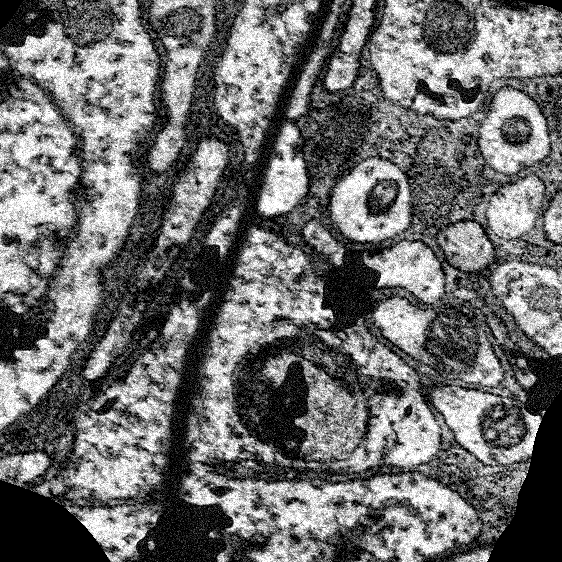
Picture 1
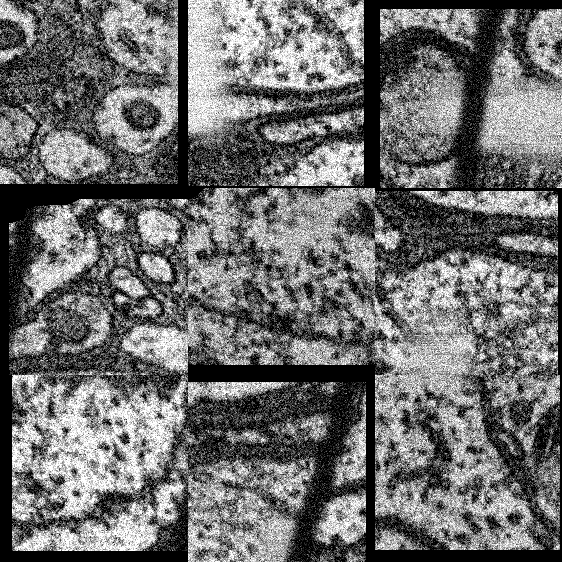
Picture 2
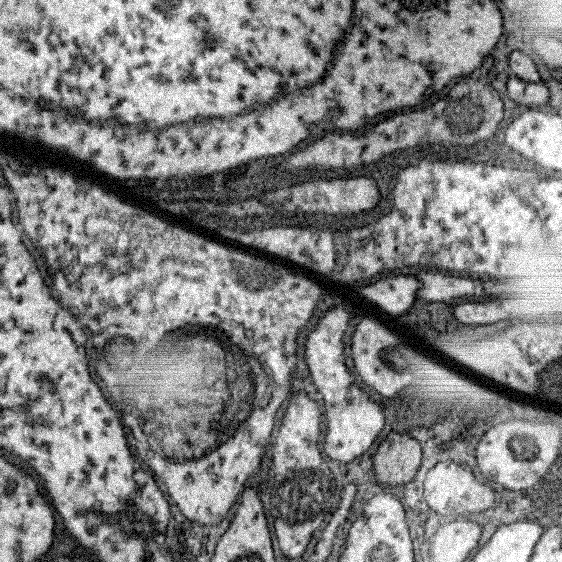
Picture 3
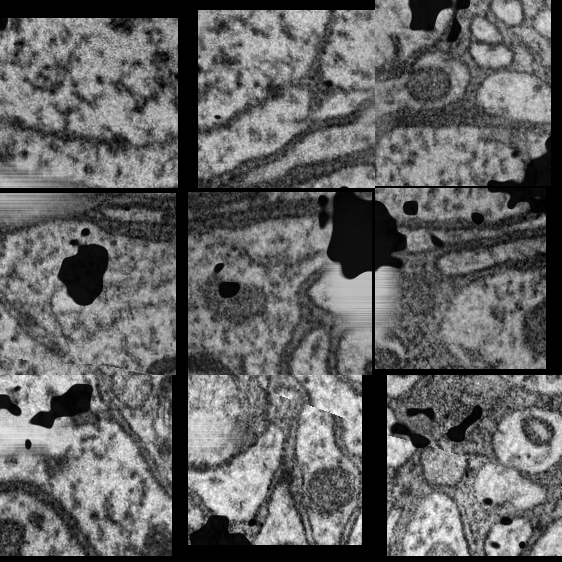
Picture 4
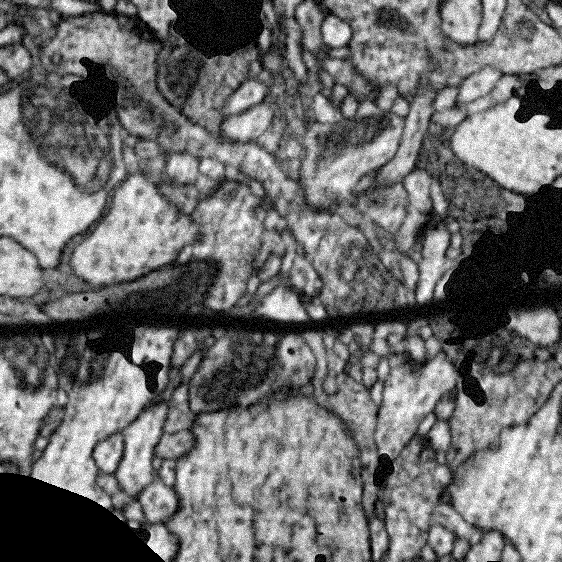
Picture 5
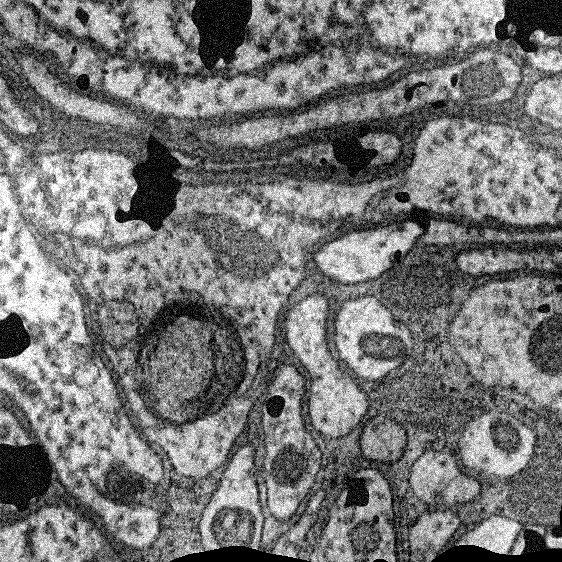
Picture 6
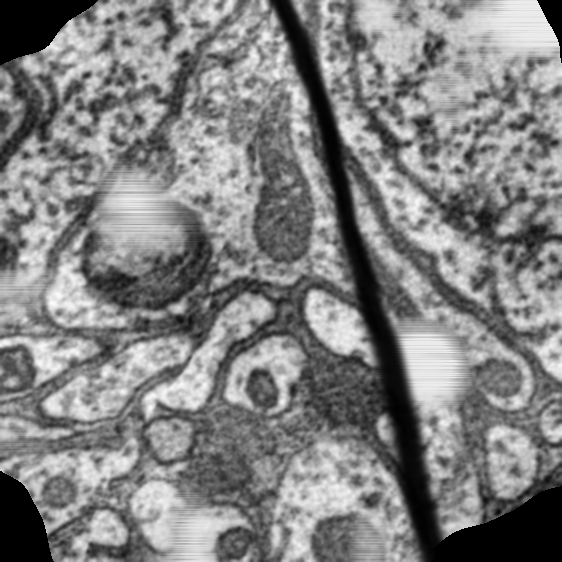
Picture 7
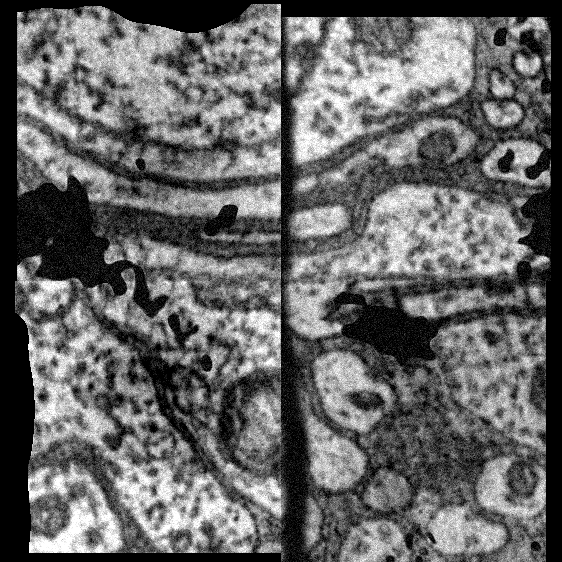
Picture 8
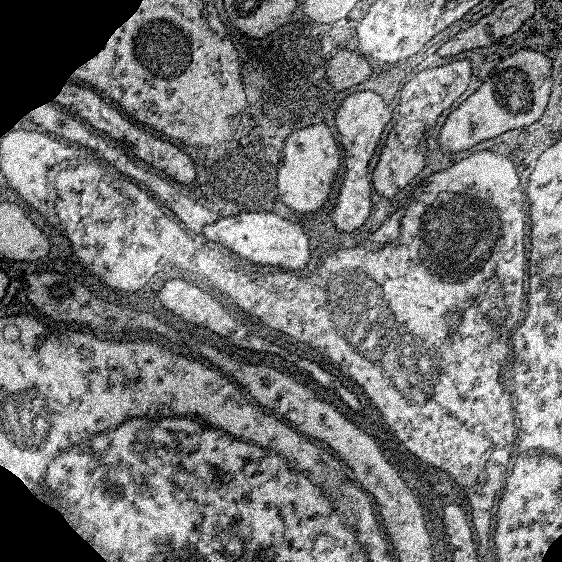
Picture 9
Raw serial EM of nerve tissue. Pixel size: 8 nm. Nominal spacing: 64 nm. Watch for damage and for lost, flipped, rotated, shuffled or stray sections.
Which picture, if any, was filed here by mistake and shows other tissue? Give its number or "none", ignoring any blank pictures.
5

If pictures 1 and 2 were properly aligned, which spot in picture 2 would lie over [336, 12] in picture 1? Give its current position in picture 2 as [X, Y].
[341, 100]

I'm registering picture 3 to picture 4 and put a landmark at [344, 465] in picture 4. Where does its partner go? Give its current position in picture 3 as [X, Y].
[319, 467]

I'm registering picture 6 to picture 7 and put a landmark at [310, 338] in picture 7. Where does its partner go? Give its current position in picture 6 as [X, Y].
[352, 284]

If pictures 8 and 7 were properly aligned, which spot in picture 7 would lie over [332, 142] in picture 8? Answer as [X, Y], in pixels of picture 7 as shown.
[465, 292]

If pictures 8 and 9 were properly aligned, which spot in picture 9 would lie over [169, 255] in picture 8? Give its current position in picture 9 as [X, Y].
[396, 413]

